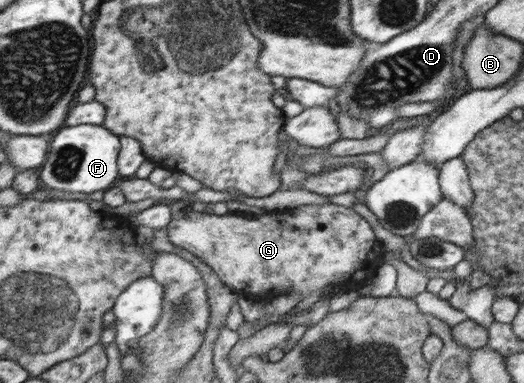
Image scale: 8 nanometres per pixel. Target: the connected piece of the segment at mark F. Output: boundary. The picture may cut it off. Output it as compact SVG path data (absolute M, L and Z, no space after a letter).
M101 125L64 126L55 135L47 161L40 169L41 181L50 189L71 193L93 193L109 189L121 180L119 155L121 154L119 135Z

